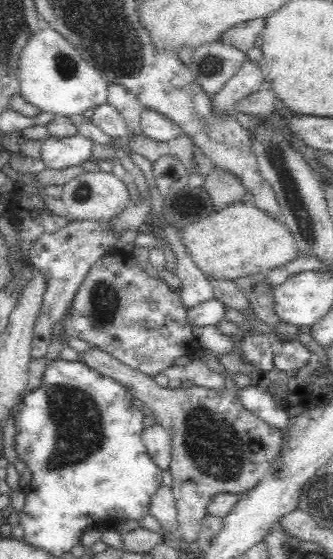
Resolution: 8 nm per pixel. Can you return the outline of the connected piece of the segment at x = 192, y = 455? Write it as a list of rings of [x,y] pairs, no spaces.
[[[89,347],[83,352],[77,352],[77,361],[86,368],[96,370],[99,374],[113,378],[127,387],[134,398],[145,402],[156,417],[156,421],[167,431],[172,444],[172,459],[170,471],[173,478],[172,493],[178,509],[178,526],[188,540],[196,540],[200,523],[206,517],[206,508],[216,494],[242,495],[255,488],[261,479],[272,468],[273,462],[280,455],[283,435],[277,429],[269,426],[262,418],[249,412],[242,400],[232,391],[205,389],[194,385],[191,388],[161,388],[154,376],[143,374],[123,362],[119,362],[112,354],[97,347]]]

